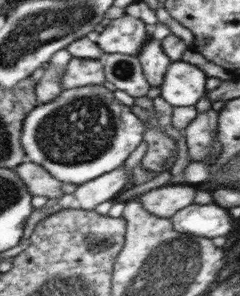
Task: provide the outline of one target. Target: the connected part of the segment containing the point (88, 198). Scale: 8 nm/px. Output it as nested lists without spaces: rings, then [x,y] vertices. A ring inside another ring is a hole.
[[[123,165],[90,180],[88,183],[76,186],[73,197],[79,209],[93,210],[95,205],[103,201],[112,201],[118,191],[123,189],[128,177],[125,176]]]

